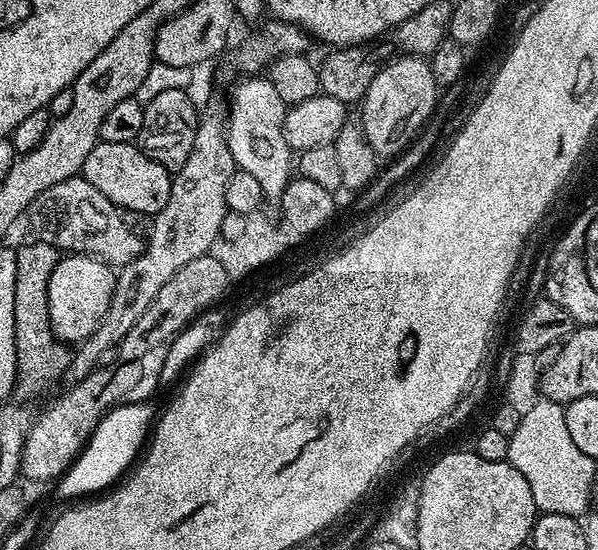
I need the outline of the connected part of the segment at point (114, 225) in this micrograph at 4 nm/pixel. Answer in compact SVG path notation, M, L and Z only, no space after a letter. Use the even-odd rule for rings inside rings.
M80 176L47 188L29 207L28 218L36 241L51 244L70 255L89 255L112 268L126 266L143 252L143 240L127 228L118 207L95 184L87 184Z

